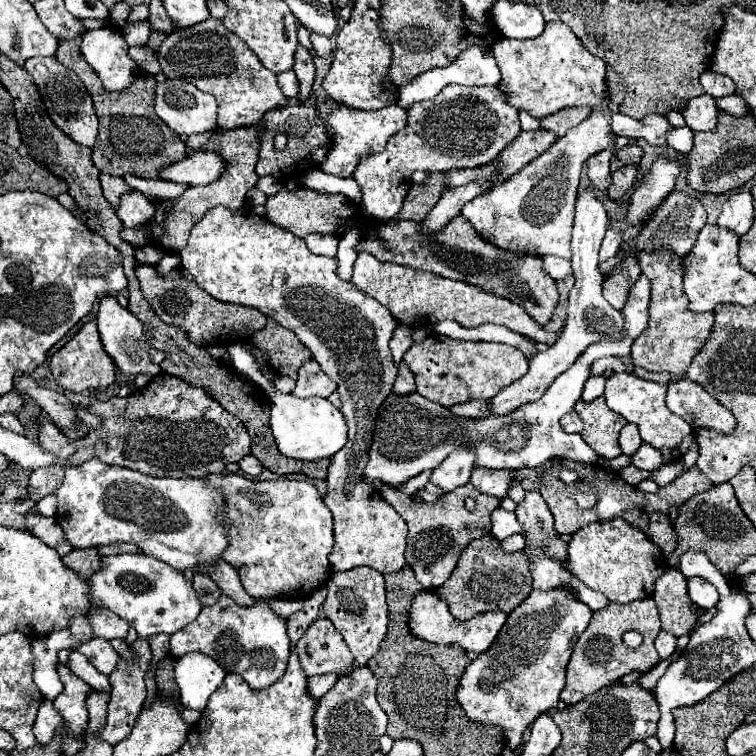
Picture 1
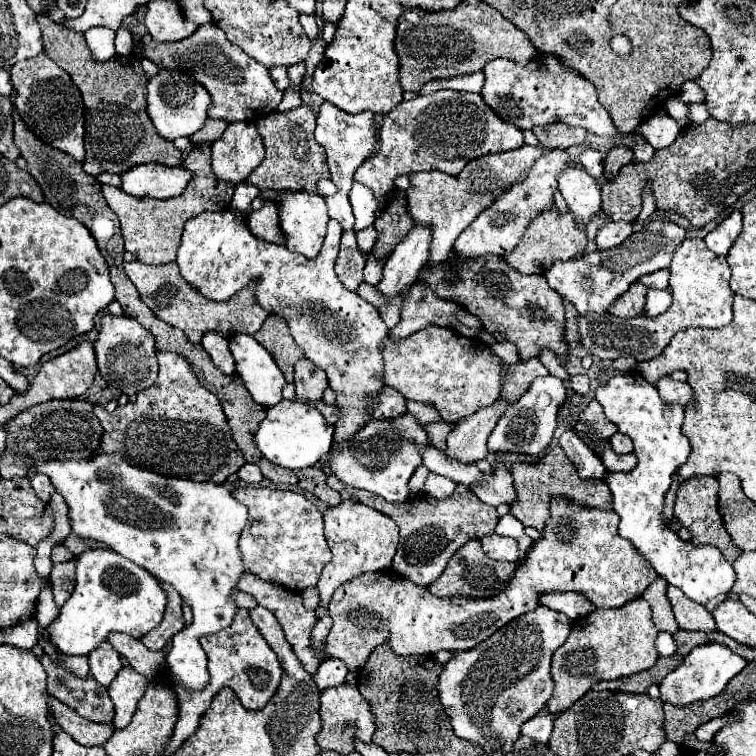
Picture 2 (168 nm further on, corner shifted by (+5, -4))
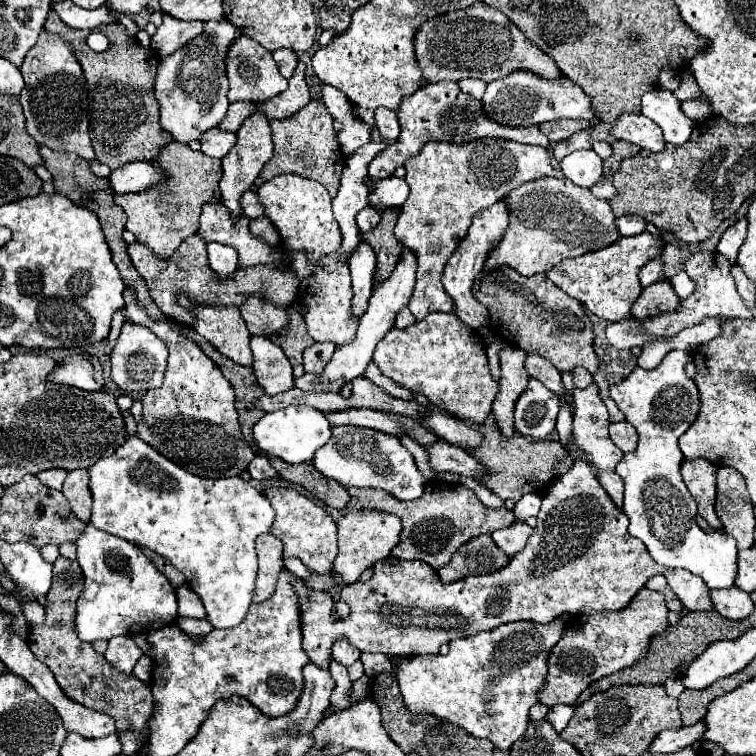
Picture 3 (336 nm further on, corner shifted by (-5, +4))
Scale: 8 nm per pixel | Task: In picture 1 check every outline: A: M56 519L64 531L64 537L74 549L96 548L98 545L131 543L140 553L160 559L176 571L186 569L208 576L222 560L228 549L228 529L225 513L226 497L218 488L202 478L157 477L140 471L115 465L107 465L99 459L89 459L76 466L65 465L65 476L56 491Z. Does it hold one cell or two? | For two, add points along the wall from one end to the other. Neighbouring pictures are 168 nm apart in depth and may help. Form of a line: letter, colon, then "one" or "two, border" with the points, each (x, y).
A: one

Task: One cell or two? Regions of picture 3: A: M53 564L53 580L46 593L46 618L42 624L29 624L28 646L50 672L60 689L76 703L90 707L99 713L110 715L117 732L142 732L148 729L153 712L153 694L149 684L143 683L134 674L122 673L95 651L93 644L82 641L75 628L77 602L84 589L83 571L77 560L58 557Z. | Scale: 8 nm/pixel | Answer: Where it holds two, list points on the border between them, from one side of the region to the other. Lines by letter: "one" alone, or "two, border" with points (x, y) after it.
A: one

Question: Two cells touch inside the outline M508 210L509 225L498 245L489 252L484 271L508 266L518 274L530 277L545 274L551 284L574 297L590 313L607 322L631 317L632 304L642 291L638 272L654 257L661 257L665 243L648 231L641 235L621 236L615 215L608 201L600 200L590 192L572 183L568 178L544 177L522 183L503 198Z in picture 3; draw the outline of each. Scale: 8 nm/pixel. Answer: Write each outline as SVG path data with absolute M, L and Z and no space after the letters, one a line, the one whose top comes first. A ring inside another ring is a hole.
M544 177L522 183L503 198L508 210L509 225L498 245L489 252L484 271L488 272L501 266L508 266L518 274L530 277L545 274L565 259L584 255L590 251L613 245L620 238L615 215L608 201L600 200L590 192L572 183L568 178Z
M644 231L641 235L620 236L618 241L609 247L565 259L545 275L551 284L577 299L582 307L599 319L605 319L607 322L622 321L631 317L632 304L643 289L638 272L654 257L661 257L663 249L665 249L663 240L652 236L648 231Z

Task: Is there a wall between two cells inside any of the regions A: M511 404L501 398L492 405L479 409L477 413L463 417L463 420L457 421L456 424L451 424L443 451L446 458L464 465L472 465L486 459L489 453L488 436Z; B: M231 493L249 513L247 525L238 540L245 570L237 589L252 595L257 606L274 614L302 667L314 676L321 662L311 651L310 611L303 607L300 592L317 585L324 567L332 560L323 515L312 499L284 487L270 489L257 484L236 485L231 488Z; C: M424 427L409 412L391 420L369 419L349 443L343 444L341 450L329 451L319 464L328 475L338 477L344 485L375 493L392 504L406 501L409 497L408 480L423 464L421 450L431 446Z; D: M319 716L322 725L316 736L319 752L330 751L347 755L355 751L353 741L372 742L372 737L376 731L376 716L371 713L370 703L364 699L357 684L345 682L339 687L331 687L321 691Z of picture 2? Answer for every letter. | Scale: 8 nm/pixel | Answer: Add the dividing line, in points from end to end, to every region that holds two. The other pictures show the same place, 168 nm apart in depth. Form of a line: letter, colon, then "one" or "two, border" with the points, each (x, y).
A: one
B: two, border (245, 570), (248, 570), (261, 580), (280, 584), (299, 594)
C: one
D: one

